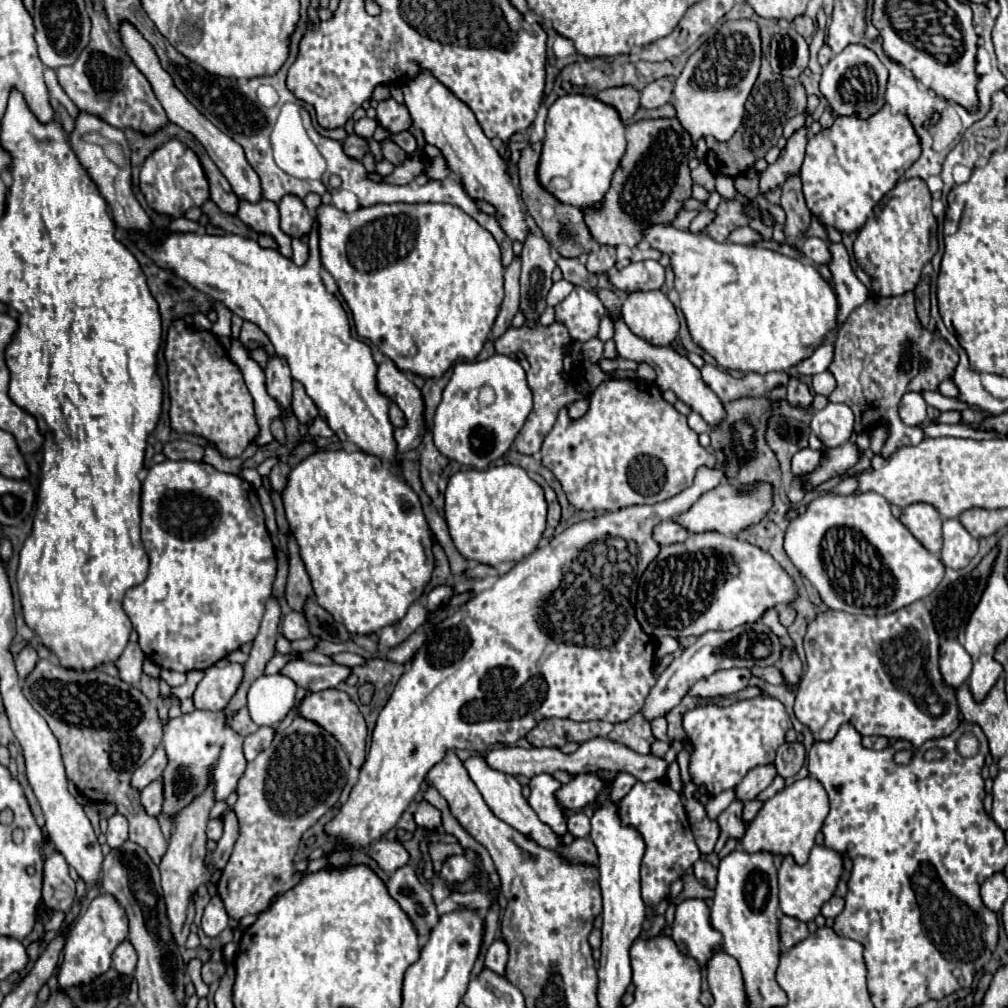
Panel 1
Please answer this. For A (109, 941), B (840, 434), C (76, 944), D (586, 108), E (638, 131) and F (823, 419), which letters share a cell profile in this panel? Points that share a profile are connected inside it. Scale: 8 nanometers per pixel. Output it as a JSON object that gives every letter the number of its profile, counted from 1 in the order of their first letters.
{"A":1,"B":2,"C":1,"D":3,"E":4,"F":2}

